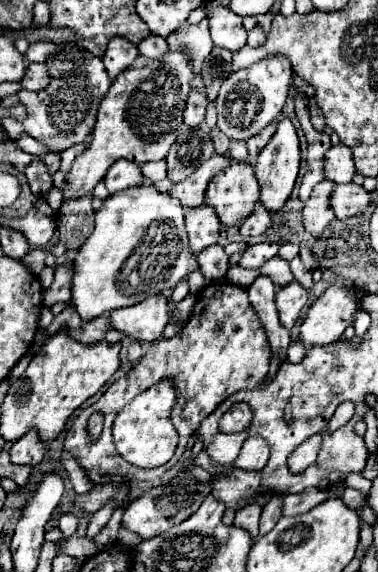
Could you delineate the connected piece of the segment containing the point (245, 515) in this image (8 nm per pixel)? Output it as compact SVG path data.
M254 503L248 507L242 507L236 511L236 519L234 525L238 525L240 529L246 529L248 533L252 533L252 537L258 537L258 523L260 523L260 511L262 505Z

